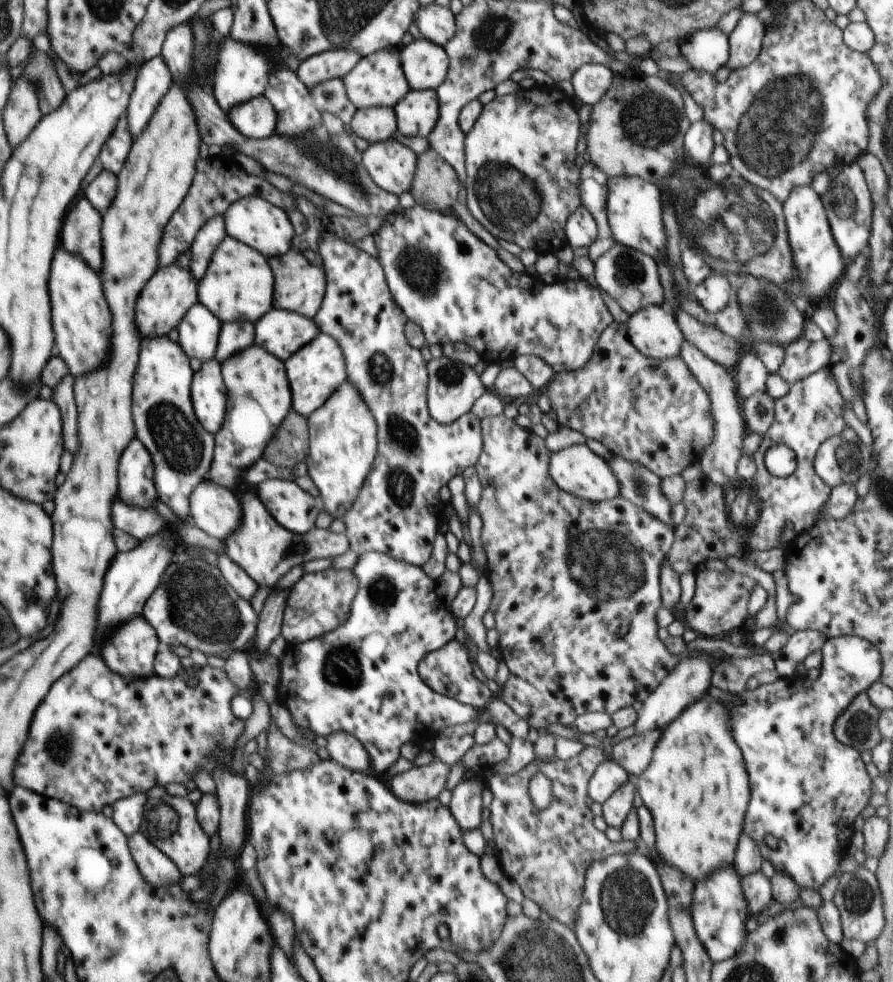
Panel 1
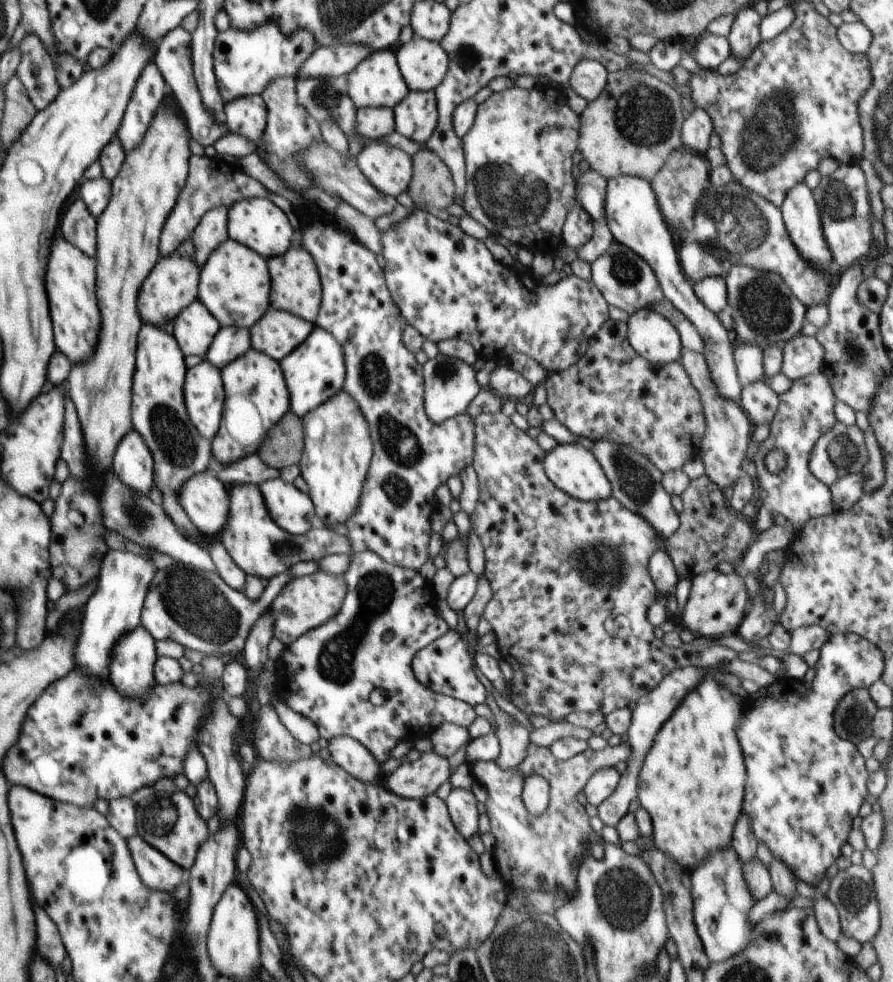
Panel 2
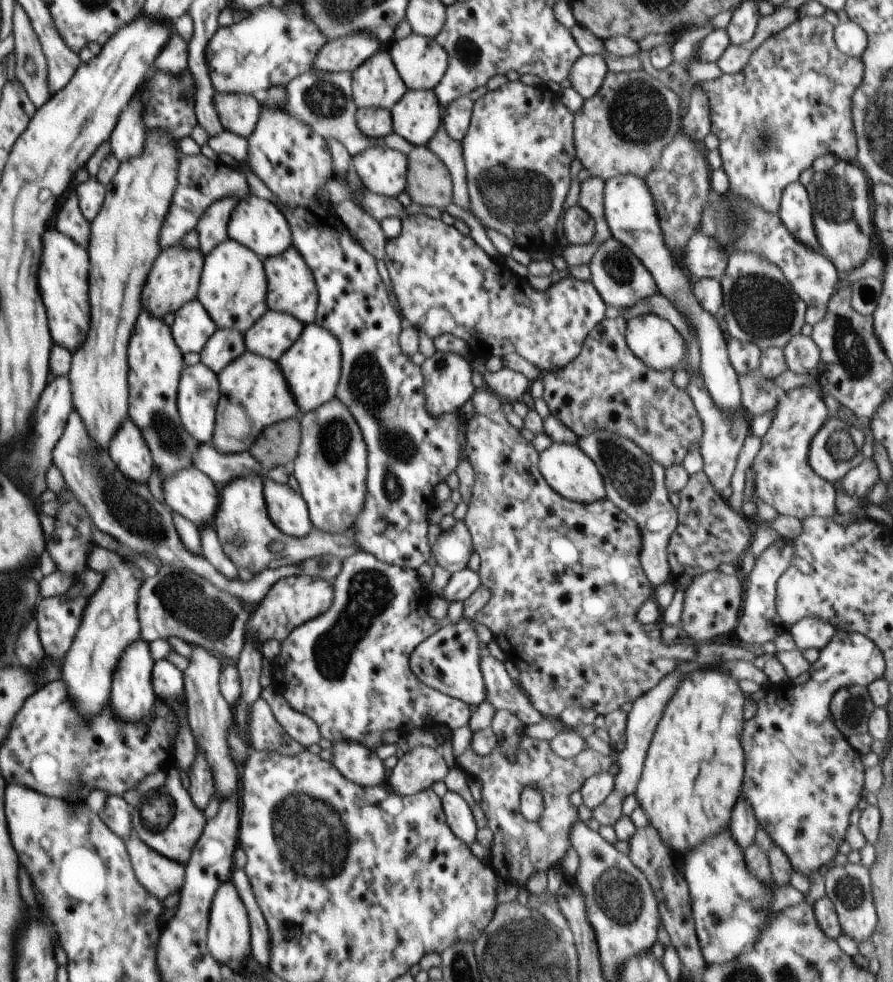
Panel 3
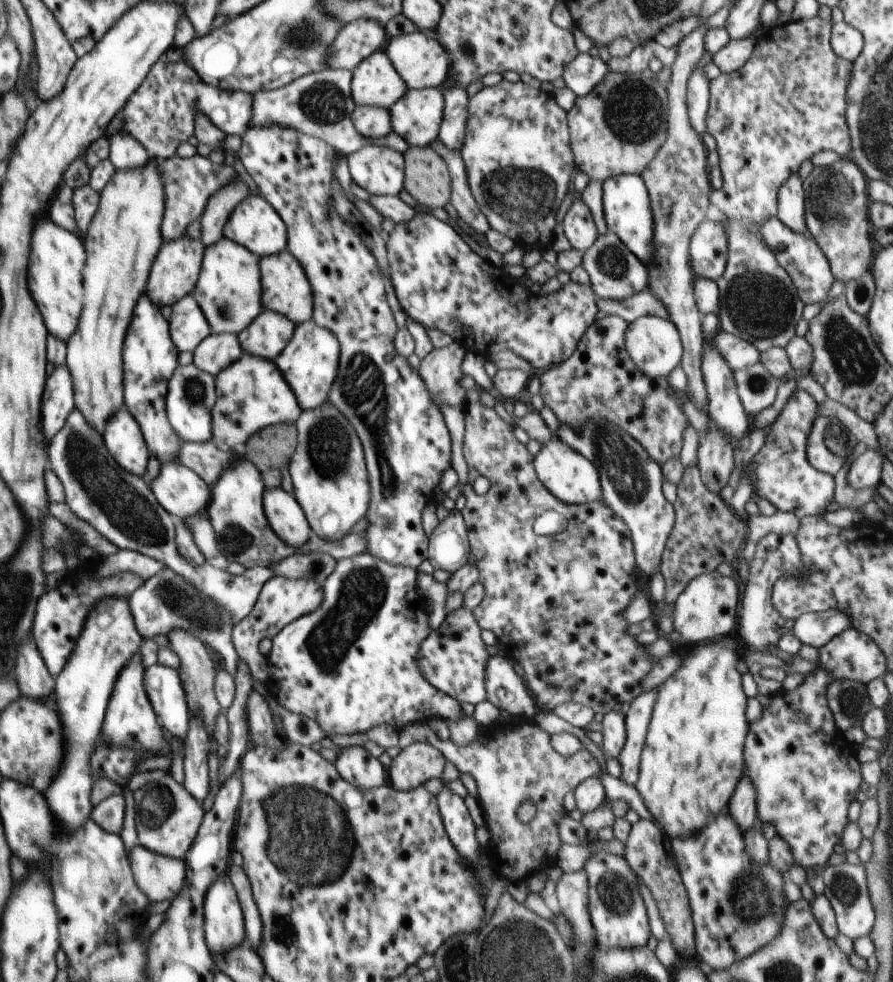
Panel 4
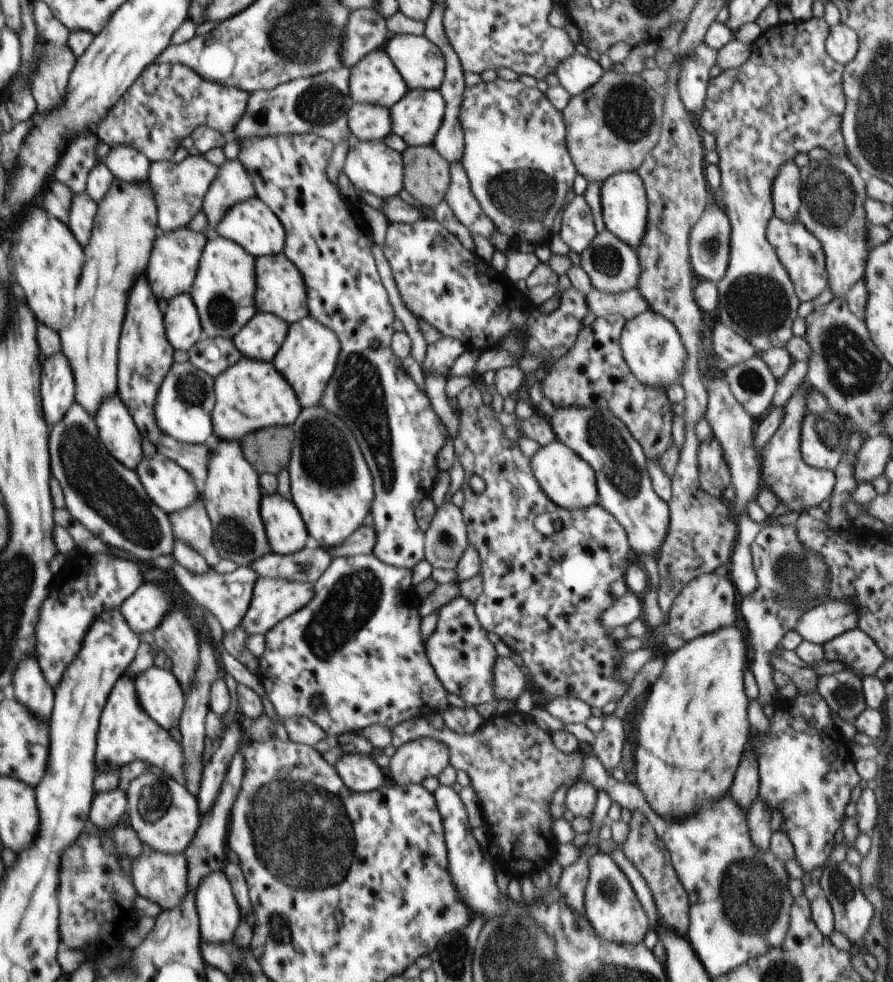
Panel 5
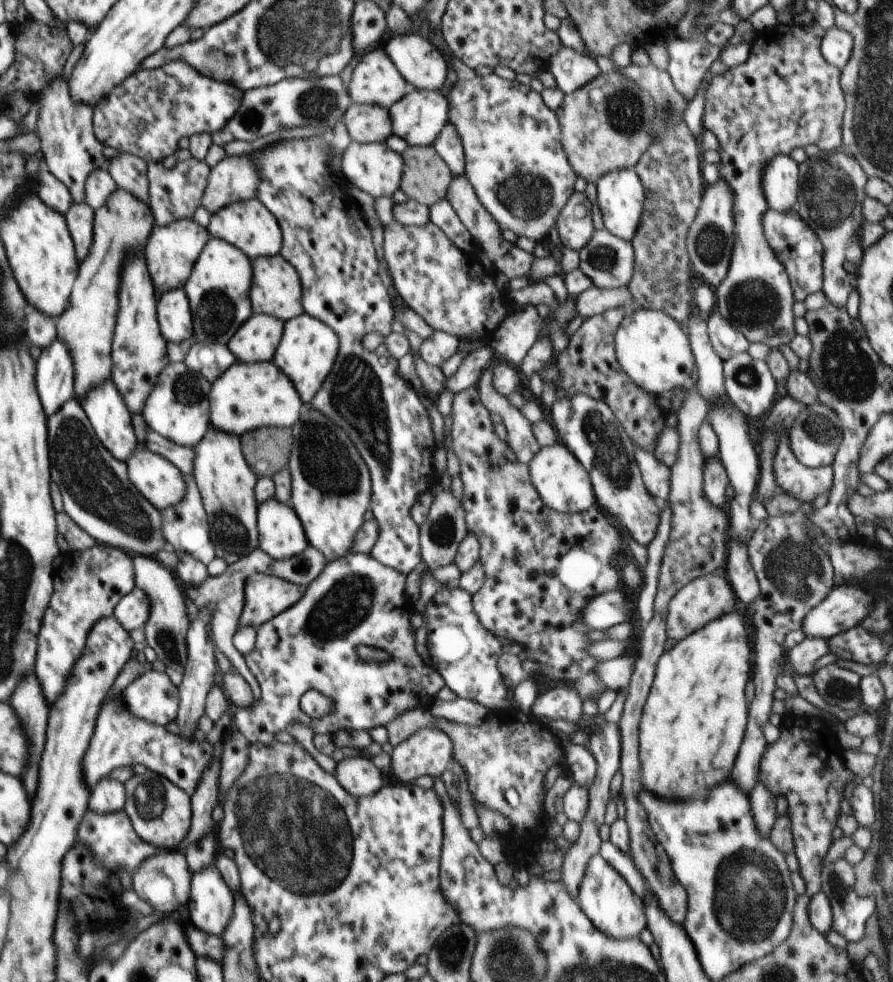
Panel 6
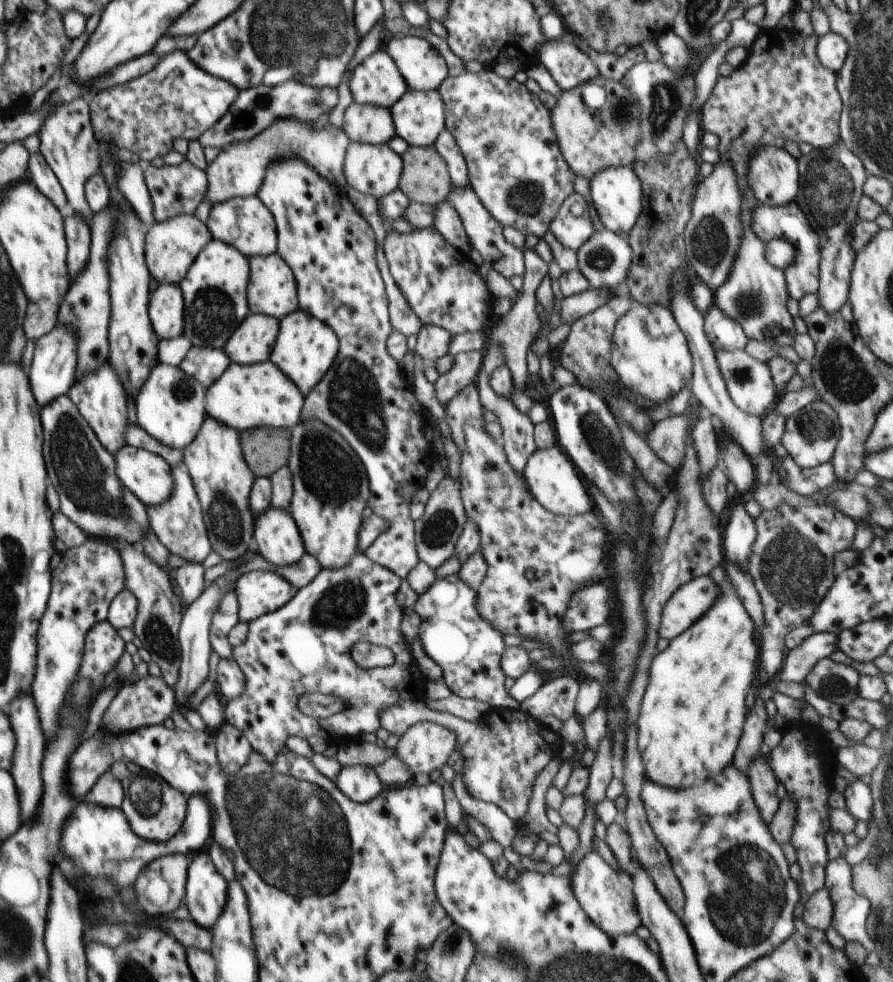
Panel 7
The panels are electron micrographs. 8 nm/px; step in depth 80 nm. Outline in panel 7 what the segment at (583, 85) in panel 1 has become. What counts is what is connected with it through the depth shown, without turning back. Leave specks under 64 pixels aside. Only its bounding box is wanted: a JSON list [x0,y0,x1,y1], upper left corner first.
[539,38,599,92]

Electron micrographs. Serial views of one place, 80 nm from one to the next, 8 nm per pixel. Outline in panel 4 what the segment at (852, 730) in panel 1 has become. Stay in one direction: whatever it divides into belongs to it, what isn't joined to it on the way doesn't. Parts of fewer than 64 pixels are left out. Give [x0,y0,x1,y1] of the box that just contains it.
[826,680,874,732]

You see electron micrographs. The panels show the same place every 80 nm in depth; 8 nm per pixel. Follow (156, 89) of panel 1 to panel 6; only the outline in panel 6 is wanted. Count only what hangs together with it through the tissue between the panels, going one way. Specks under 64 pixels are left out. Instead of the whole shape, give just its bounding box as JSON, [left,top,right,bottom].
[106,151,149,206]

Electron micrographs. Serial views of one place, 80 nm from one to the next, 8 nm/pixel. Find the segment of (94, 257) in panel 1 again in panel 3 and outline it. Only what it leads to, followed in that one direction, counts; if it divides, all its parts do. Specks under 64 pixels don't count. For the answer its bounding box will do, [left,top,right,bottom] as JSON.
[56,194,90,246]

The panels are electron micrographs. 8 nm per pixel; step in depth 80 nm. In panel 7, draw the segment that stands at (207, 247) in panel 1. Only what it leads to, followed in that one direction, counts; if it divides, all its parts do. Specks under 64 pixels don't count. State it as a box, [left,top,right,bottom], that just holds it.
[205,119,351,206]

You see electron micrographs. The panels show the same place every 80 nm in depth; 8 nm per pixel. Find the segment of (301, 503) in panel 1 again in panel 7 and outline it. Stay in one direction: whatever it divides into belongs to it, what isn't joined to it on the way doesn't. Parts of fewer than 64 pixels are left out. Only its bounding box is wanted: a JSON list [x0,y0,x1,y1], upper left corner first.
[255,505,305,566]

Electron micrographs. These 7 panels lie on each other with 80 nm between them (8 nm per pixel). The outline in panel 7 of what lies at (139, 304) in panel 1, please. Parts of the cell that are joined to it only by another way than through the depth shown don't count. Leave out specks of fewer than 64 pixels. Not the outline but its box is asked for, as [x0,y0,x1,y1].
[145,215,211,285]

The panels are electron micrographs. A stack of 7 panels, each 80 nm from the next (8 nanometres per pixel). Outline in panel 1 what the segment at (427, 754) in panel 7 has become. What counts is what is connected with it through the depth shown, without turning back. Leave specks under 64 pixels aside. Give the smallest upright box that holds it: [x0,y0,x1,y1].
[390,760,450,803]

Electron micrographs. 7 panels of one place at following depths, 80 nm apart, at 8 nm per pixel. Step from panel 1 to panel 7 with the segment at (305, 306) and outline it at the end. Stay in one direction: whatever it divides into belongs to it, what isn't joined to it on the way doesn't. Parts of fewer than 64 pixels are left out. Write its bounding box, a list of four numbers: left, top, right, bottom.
[247,252,300,320]

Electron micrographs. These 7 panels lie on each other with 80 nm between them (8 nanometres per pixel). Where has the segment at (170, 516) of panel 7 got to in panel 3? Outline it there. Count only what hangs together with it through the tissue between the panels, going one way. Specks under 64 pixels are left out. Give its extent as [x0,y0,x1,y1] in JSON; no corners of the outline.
[201,526,239,578]

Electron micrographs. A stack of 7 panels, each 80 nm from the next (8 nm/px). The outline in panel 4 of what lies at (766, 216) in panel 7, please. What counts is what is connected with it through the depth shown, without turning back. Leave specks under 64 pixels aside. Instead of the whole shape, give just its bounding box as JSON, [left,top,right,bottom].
[758,216,835,304]

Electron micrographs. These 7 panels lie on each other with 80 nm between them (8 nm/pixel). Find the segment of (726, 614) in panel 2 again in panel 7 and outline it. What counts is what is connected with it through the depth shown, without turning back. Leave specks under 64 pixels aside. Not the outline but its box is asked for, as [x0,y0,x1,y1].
[659,576,721,638]

